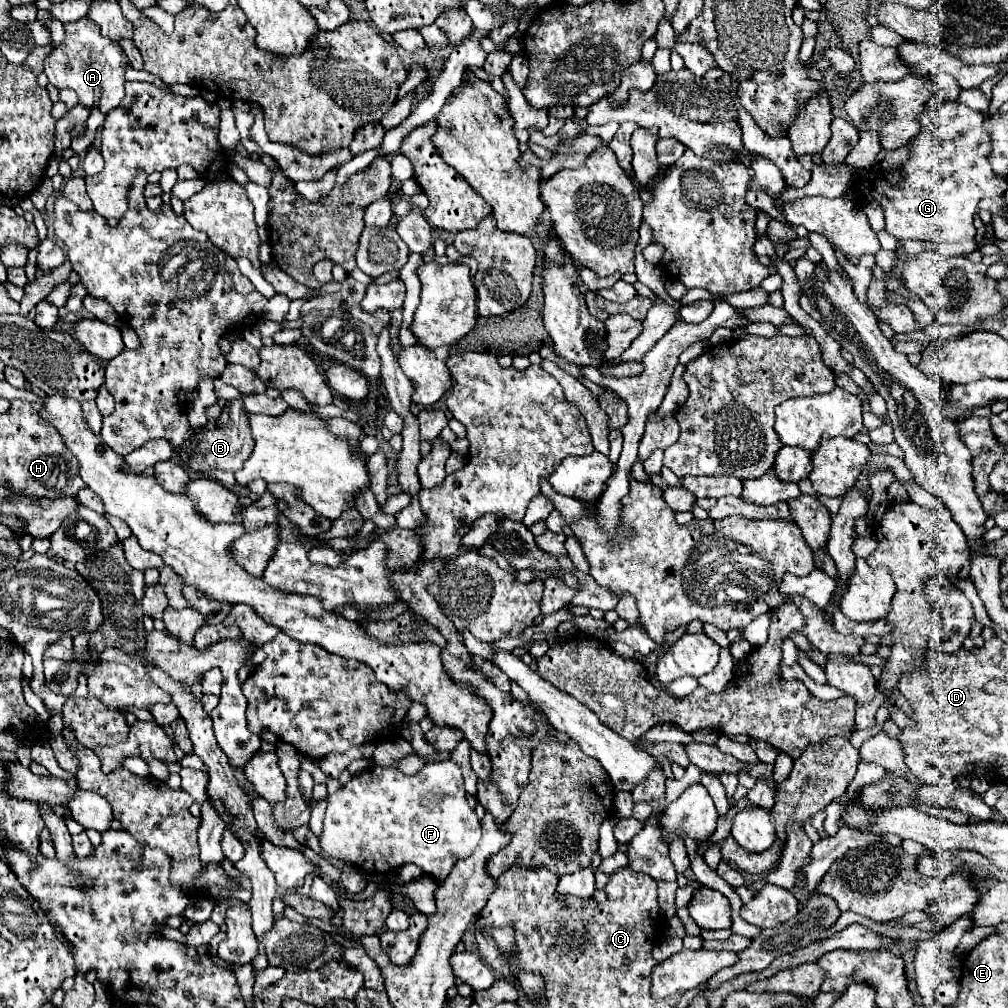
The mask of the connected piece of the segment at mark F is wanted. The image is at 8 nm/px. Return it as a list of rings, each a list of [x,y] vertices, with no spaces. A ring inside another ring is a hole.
[[[430,761],[414,775],[404,775],[394,767],[368,767],[354,775],[348,785],[340,787],[334,795],[328,795],[328,807],[324,815],[324,833],[320,837],[322,849],[336,859],[352,861],[356,867],[370,873],[392,873],[406,863],[414,863],[424,869],[428,877],[440,885],[456,861],[470,857],[480,841],[480,823],[470,809],[464,789],[464,777],[460,765],[454,761]]]

